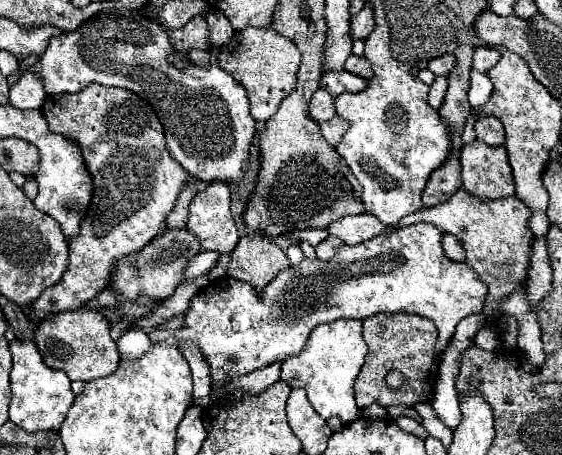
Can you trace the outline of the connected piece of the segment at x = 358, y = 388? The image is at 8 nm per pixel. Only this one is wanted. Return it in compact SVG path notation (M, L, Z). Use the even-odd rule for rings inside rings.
M377 313L363 321L363 339L369 345L365 365L355 381L355 399L357 407L365 409L371 403L379 405L407 405L427 401L433 397L433 387L437 381L439 359L433 351L437 341L437 329L431 319L409 315L409 313ZM395 369L403 373L405 383L399 389L391 389L385 381L385 375Z

